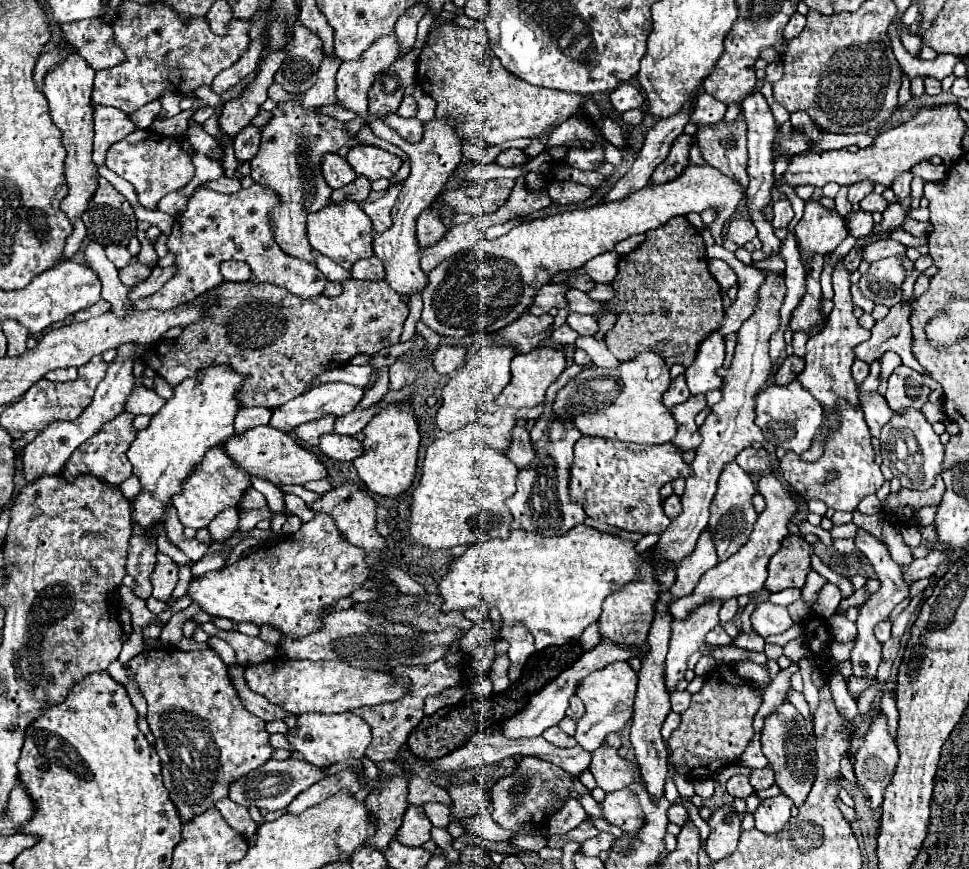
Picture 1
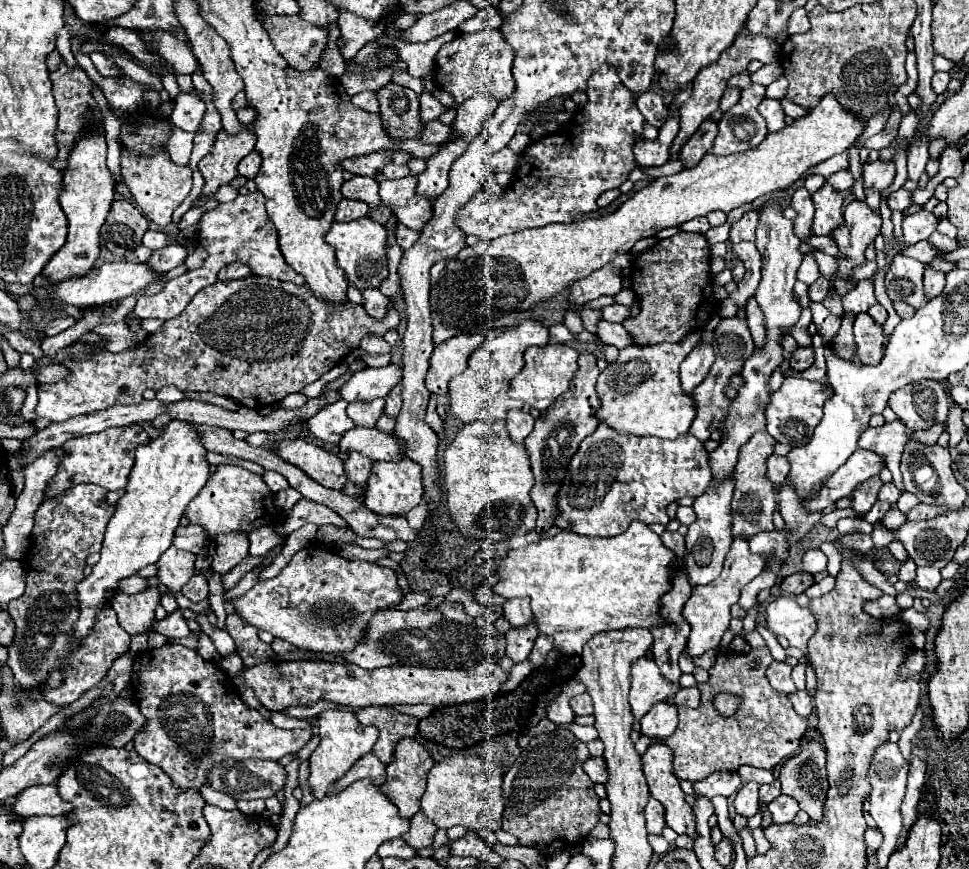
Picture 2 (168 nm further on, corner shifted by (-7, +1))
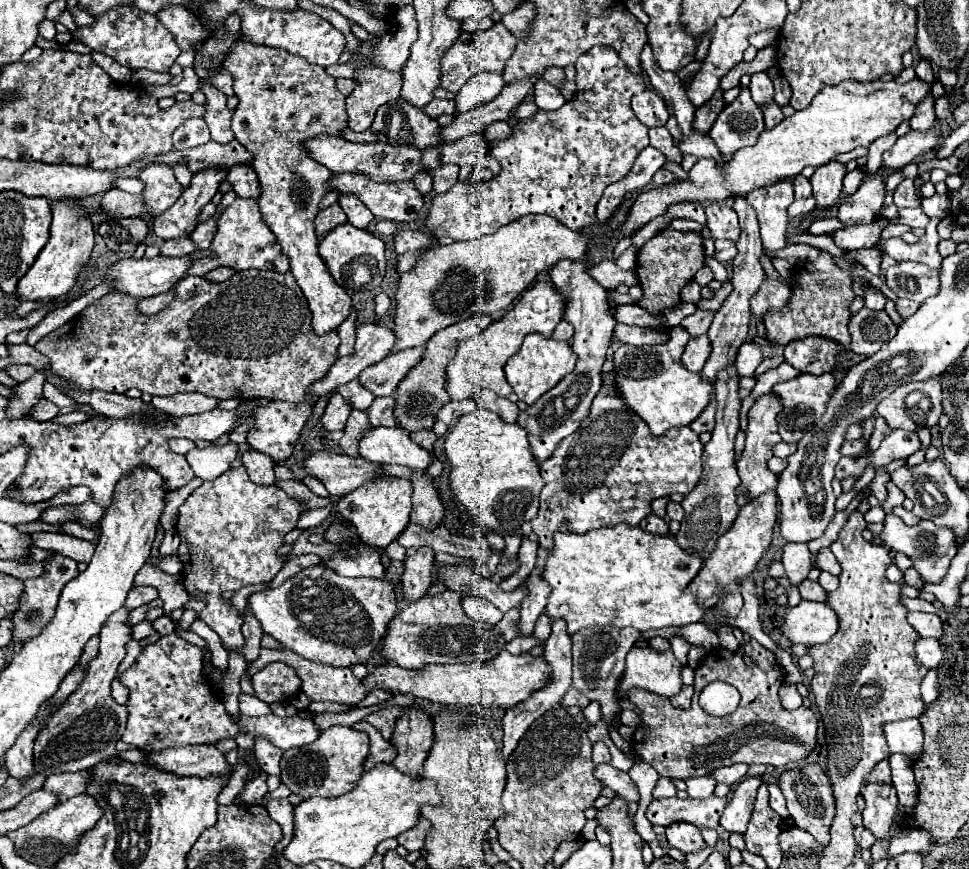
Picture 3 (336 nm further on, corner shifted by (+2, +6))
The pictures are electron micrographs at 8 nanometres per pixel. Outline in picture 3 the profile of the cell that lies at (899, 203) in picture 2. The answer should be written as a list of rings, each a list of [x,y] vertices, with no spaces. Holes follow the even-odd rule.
[[[911,162],[904,167],[904,181],[894,191],[894,205],[896,207],[920,207],[920,199],[916,195],[914,177],[918,175],[918,162]]]

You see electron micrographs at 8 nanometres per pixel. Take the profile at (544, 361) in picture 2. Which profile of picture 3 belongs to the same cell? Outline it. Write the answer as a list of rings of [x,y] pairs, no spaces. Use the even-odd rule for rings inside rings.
[[[530,333],[530,335],[526,335],[520,351],[508,359],[506,379],[512,385],[518,399],[524,401],[526,405],[532,405],[532,403],[536,403],[538,397],[542,397],[558,381],[562,381],[568,373],[572,373],[574,365],[576,365],[576,355],[568,343],[556,341],[556,339],[546,339],[546,337],[540,337],[538,333]]]

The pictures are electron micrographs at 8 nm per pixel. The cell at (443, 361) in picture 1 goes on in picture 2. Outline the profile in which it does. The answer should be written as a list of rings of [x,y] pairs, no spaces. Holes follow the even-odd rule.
[[[475,332],[475,334],[461,334],[455,338],[449,338],[447,342],[437,344],[431,354],[429,370],[425,376],[427,390],[435,396],[445,396],[449,380],[453,376],[465,372],[465,366],[467,366],[471,352],[483,340],[485,340],[485,334]]]

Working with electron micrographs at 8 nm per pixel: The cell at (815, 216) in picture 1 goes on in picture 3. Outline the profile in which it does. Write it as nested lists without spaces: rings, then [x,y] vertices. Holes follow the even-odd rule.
[[[830,161],[828,165],[818,167],[816,173],[810,177],[812,195],[816,199],[816,211],[818,213],[828,211],[840,199],[844,175],[846,175],[846,167],[842,163]]]

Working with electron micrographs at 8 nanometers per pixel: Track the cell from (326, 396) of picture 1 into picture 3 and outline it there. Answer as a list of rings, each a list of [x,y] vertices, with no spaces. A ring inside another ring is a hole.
[[[424,347],[398,351],[394,355],[384,357],[384,361],[378,361],[376,365],[364,369],[358,375],[358,379],[374,395],[392,395],[396,385],[422,359],[422,355],[424,355]]]

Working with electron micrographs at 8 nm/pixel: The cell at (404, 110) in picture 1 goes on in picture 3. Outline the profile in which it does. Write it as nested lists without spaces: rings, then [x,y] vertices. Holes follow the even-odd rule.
[[[434,99],[434,101],[430,101],[428,105],[424,105],[422,113],[426,113],[426,115],[432,117],[432,119],[436,119],[436,117],[442,115],[442,113],[450,113],[450,115],[454,115],[454,101]]]

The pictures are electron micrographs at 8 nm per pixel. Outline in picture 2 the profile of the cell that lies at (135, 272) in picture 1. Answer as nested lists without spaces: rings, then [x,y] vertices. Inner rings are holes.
[[[169,244],[161,250],[155,250],[151,260],[147,262],[153,270],[159,270],[159,272],[169,272],[173,270],[175,266],[181,266],[187,258],[187,248],[181,246],[181,244]]]

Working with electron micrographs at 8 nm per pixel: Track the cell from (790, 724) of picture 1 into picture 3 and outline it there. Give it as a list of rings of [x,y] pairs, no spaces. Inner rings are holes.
[[[806,763],[806,767],[788,769],[788,771],[780,773],[778,785],[786,797],[788,811],[790,811],[790,817],[794,819],[794,825],[812,833],[820,845],[828,845],[828,841],[830,841],[828,829],[830,829],[832,817],[834,817],[834,797],[832,797],[830,781],[828,781],[826,773],[822,771],[822,767],[818,763]]]

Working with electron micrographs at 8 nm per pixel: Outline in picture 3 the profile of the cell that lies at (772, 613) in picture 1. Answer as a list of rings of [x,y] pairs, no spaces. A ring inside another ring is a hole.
[[[800,601],[800,605],[788,607],[774,619],[790,643],[826,643],[838,631],[838,619],[834,611],[826,603],[816,601]]]

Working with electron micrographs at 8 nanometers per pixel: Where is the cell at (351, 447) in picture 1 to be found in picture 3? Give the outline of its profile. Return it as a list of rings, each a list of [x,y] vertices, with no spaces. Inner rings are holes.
[[[370,427],[360,439],[360,457],[374,463],[398,463],[412,469],[426,469],[430,453],[418,447],[408,431],[400,427]]]

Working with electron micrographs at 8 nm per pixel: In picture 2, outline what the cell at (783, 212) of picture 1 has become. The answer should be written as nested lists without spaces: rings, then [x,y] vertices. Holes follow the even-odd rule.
[[[797,188],[793,198],[791,198],[791,206],[797,210],[797,218],[795,218],[795,234],[801,238],[801,242],[805,242],[807,238],[813,236],[811,232],[811,224],[813,224],[813,200],[807,188]]]

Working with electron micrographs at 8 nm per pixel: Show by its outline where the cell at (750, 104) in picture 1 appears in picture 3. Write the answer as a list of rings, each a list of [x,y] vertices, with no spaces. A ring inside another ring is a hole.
[[[756,73],[756,75],[752,75],[750,91],[752,91],[754,103],[756,103],[760,109],[764,109],[764,105],[770,105],[770,103],[774,101],[774,87],[772,87],[772,81],[766,77],[766,73]]]

